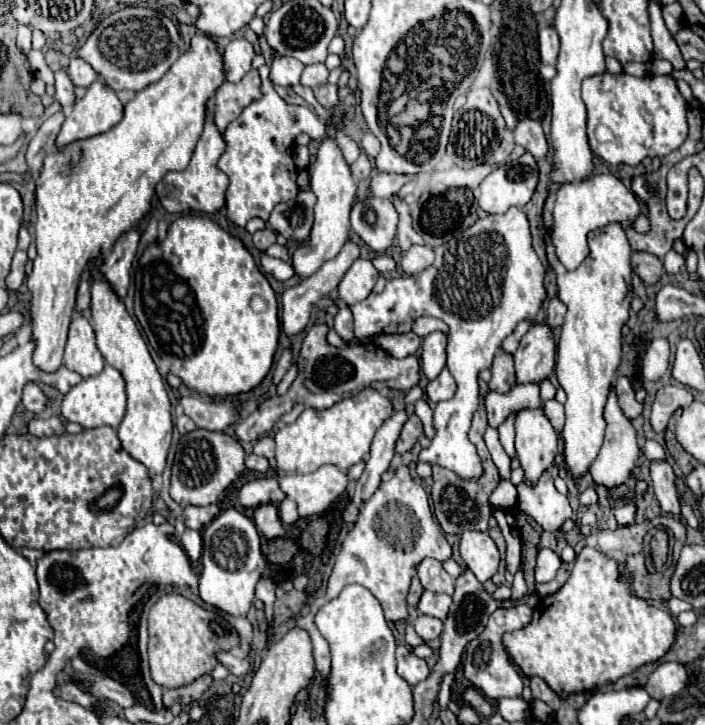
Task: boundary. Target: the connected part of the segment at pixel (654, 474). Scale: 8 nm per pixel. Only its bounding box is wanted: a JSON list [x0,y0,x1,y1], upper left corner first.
[651,463,681,517]

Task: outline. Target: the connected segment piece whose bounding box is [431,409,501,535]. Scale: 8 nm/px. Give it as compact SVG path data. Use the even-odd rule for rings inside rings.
M479 409L473 415L473 423L469 429L469 440L477 447L478 455L481 455L483 461L483 475L477 481L461 481L457 475L449 473L447 469L439 467L439 465L431 465L433 467L433 487L431 487L431 497L433 497L433 507L435 507L435 515L439 519L439 525L443 527L443 531L449 533L463 533L467 529L475 529L475 531L485 531L487 529L487 521L489 521L489 493L495 489L495 485L499 483L499 469L495 467L495 463L491 461L489 451L485 449L483 443L483 431L485 431L485 409Z

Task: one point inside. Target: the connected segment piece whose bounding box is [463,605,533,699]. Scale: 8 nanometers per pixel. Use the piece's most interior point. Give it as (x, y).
(487, 665)

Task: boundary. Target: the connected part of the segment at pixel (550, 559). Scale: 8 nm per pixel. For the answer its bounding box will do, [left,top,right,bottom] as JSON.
[535,549,561,583]

